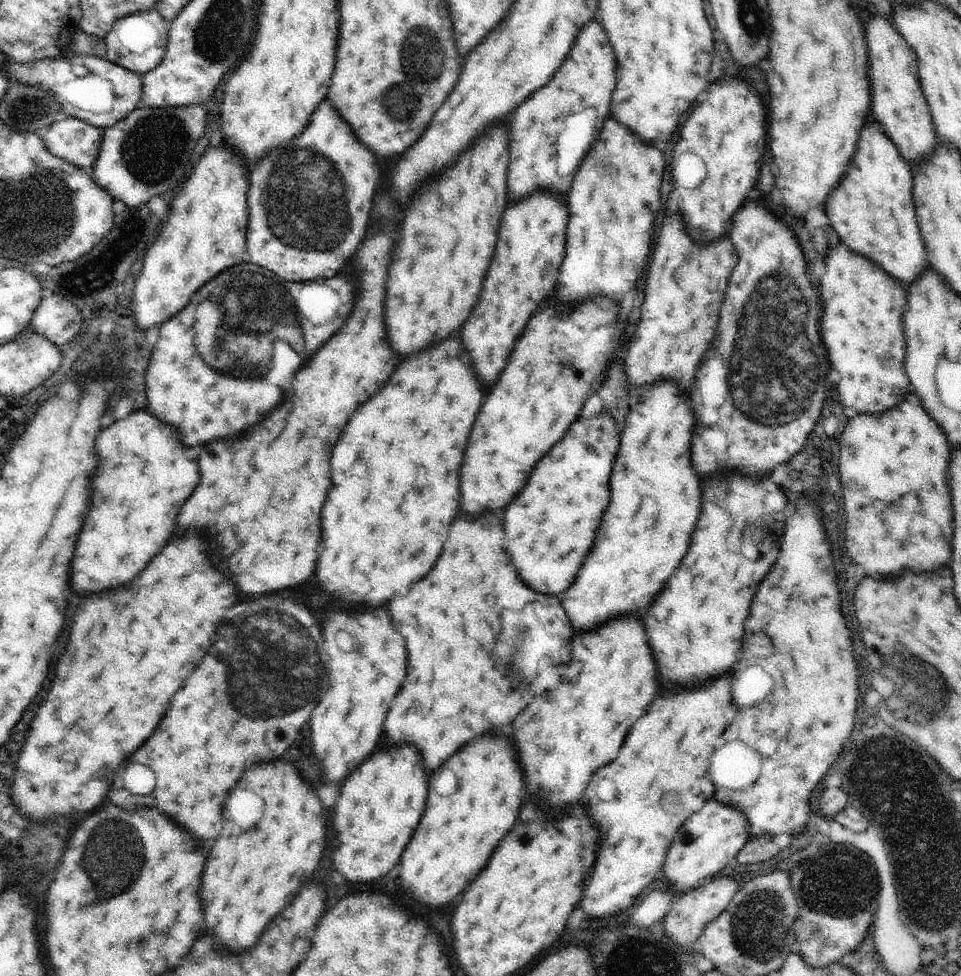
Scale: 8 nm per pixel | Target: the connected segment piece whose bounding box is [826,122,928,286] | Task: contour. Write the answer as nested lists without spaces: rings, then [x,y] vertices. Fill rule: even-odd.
[[[878,122],[862,128],[848,174],[828,196],[826,212],[832,228],[850,250],[868,256],[906,286],[926,268],[926,248],[912,200],[912,170]]]

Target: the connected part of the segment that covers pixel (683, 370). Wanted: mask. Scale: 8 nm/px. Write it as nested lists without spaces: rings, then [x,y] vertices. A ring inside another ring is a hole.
[[[680,212],[666,214],[652,252],[650,274],[646,278],[642,320],[624,358],[626,374],[632,386],[634,382],[650,384],[658,378],[674,378],[684,390],[690,386],[704,352],[716,336],[720,306],[736,262],[738,256],[728,236],[710,244],[700,244],[688,234],[688,226],[684,224]]]

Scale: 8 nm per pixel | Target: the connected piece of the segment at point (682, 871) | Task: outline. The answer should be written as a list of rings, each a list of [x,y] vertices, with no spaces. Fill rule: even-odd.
[[[710,800],[700,812],[692,814],[676,832],[664,864],[664,876],[673,891],[679,893],[692,890],[708,880],[719,876],[730,861],[736,858],[740,849],[751,838],[749,820],[737,806]]]

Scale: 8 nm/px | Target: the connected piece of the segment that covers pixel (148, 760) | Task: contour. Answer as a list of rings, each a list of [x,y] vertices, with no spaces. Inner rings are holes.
[[[270,594],[270,596],[252,596],[248,600],[242,600],[238,606],[230,608],[228,614],[224,614],[220,626],[216,628],[216,634],[214,638],[224,638],[224,640],[218,640],[210,650],[208,654],[202,658],[200,666],[194,670],[194,674],[188,678],[188,682],[184,682],[184,686],[176,692],[176,698],[172,698],[172,706],[170,710],[166,712],[166,716],[162,718],[160,726],[156,726],[156,730],[152,732],[152,738],[148,738],[124,764],[132,764],[132,762],[138,762],[138,764],[144,764],[144,766],[150,766],[158,778],[156,782],[156,790],[150,794],[150,796],[132,796],[130,792],[126,792],[124,788],[120,788],[110,800],[112,804],[116,806],[122,806],[126,810],[132,810],[134,806],[158,806],[162,808],[168,816],[172,816],[176,822],[180,822],[182,826],[186,826],[196,838],[200,838],[202,842],[206,842],[206,846],[210,848],[214,844],[214,840],[218,838],[220,830],[222,830],[222,810],[224,810],[224,804],[226,804],[226,798],[230,794],[230,790],[234,788],[234,784],[240,780],[240,776],[244,774],[244,770],[248,766],[252,766],[252,762],[258,762],[258,760],[276,760],[280,758],[288,746],[292,746],[292,742],[296,740],[298,736],[298,730],[302,728],[302,724],[310,718],[312,710],[318,706],[318,702],[324,698],[326,690],[328,690],[328,658],[326,654],[322,656],[322,632],[320,632],[320,624],[318,620],[310,614],[310,610],[302,604],[302,602],[296,602],[296,600],[290,600],[290,598],[284,598],[282,594]]]

